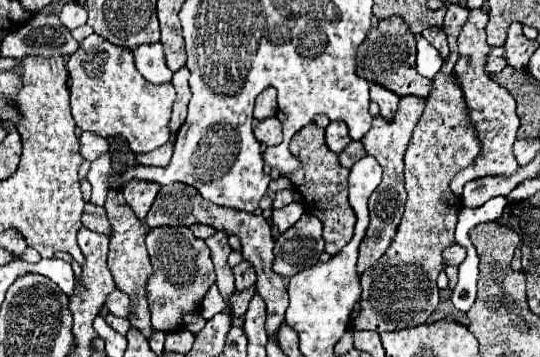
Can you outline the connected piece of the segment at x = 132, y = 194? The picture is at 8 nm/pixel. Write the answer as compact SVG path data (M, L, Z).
M129 181L121 193L125 195L125 201L129 207L133 207L133 213L137 219L145 219L149 213L149 207L159 191L159 185L147 183L147 181Z

